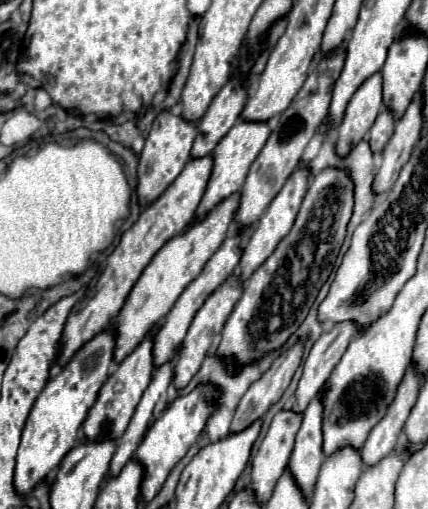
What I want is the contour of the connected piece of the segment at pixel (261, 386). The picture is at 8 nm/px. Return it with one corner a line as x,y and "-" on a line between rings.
297,342
293,348
283,352
273,362
273,366
245,392
245,396
241,398
241,402
235,410
229,432
235,434
235,432
245,430
255,420
263,418
263,414
269,410
269,406
279,402
279,398
287,390
295,370
301,364
301,354
303,354
303,342

